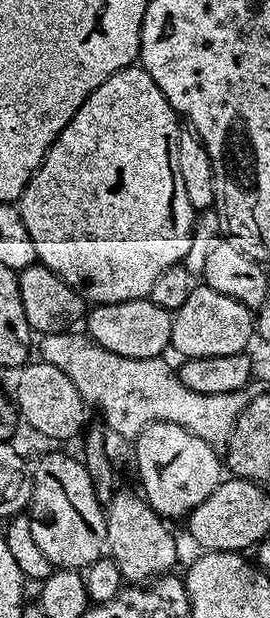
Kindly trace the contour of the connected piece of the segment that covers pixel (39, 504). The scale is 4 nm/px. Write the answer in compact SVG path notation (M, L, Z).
M48 452L34 464L30 515L34 542L38 542L38 550L42 550L56 568L84 570L105 555L106 510L95 497L90 476L75 455Z

